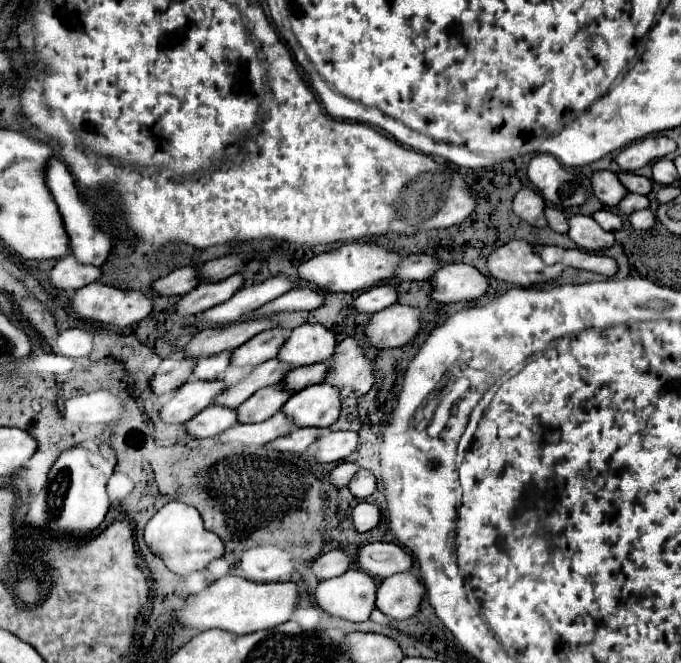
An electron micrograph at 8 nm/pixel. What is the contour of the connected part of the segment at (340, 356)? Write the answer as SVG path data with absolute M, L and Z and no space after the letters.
M354 336L344 338L336 346L336 354L332 356L330 362L332 362L332 366L330 366L330 372L326 376L326 382L332 384L332 386L340 386L340 388L348 386L348 388L352 388L358 394L366 394L374 386L374 382L376 382L376 362L374 362L374 358L370 358L364 352L362 342L358 338L354 338Z

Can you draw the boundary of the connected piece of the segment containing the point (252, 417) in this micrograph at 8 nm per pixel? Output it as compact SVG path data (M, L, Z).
M274 384L274 386L266 386L260 388L256 394L252 394L242 406L238 406L238 414L240 414L240 422L264 422L266 418L274 416L284 402L292 396L290 390L284 388L284 384Z

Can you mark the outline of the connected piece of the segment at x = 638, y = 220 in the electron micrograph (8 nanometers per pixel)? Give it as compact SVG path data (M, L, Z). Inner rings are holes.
M638 210L636 214L630 214L630 224L634 230L648 230L656 222L656 216L652 210Z

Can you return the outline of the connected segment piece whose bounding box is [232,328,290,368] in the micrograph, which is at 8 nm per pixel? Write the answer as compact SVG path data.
M272 328L272 330L264 330L260 334L256 334L244 346L240 346L232 352L232 364L240 366L240 368L250 368L250 366L258 366L270 358L276 358L282 344L288 340L288 334L290 332L284 328Z

